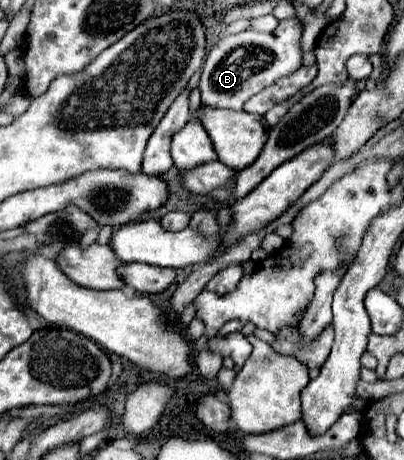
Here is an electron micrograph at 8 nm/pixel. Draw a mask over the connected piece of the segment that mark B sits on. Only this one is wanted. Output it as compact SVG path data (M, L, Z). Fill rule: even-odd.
M298 19L280 21L280 25L272 33L258 33L246 29L242 33L230 35L222 39L206 57L202 77L200 77L200 93L202 103L210 107L224 107L242 111L242 105L264 87L274 83L274 79L294 73L302 65L302 27Z

